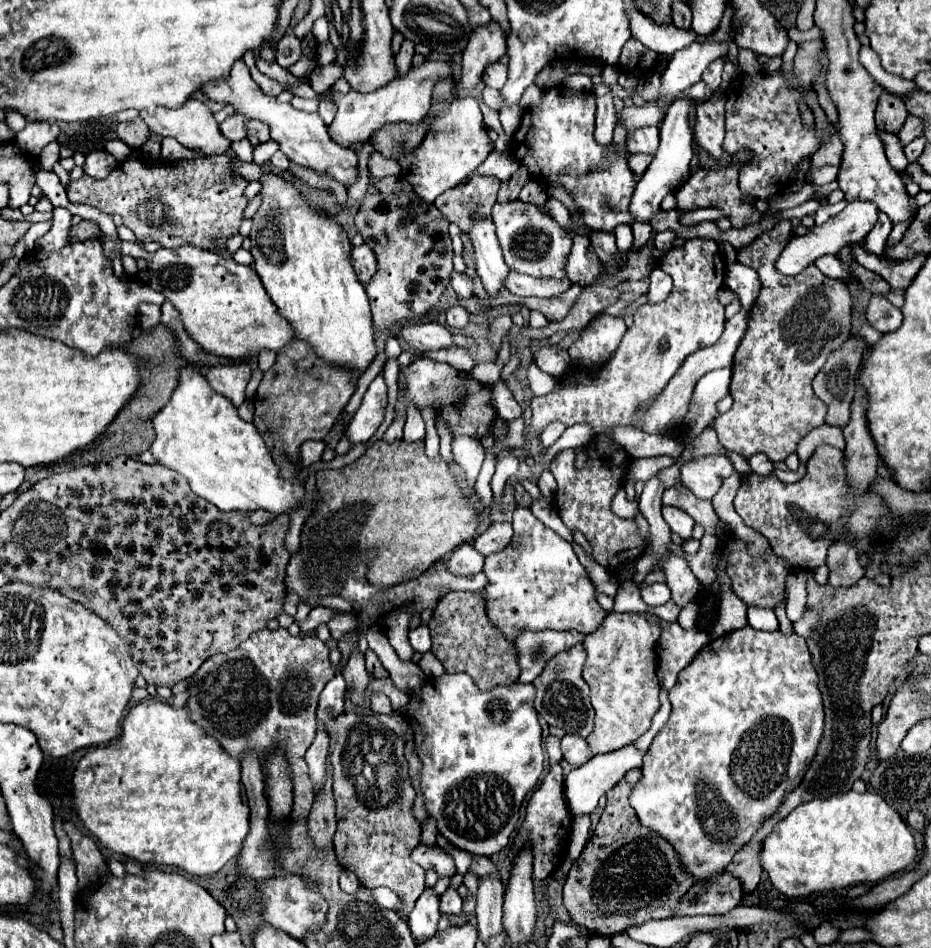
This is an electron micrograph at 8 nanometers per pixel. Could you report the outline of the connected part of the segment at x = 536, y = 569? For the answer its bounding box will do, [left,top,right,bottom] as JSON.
[484,508,606,640]

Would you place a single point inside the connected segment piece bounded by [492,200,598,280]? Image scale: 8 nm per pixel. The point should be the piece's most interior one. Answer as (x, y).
(533, 243)

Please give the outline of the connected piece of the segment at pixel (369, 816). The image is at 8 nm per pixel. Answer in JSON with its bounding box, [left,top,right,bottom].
[326,712,426,920]

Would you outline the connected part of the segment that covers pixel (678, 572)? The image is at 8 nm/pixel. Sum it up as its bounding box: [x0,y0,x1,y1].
[660,552,700,608]

